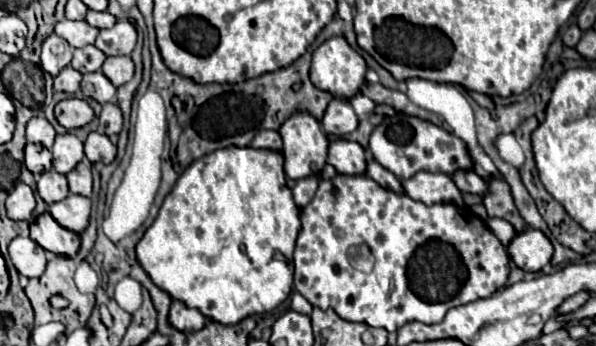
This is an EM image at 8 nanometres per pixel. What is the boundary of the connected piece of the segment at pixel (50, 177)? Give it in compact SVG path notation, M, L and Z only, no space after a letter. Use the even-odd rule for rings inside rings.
M48 170L44 174L38 176L38 182L36 182L36 190L40 194L40 198L50 206L52 202L58 202L58 200L64 200L70 190L68 190L68 182L66 182L66 176L58 174L56 170Z

